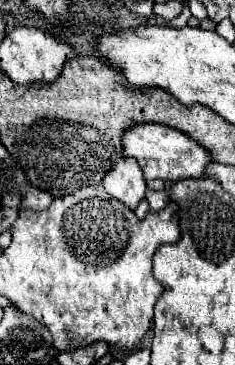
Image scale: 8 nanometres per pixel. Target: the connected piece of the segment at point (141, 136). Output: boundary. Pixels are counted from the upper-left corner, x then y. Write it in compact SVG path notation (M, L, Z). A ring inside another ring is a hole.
M163 124L133 126L133 130L125 132L123 156L133 156L141 164L145 180L161 178L165 182L201 178L201 176L205 176L207 166L213 162L207 148L203 148L199 142L193 142L193 138L189 138L185 132L181 132L177 128L167 128Z

